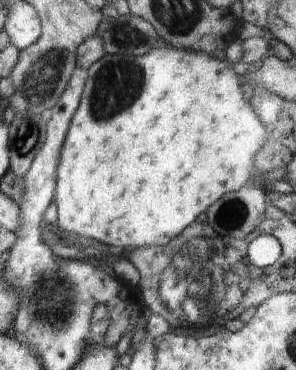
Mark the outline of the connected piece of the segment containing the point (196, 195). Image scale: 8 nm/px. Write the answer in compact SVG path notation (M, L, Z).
M177 47L153 48L141 56L103 55L88 68L87 80L81 95L81 100L75 114L72 116L57 167L56 193L54 202L57 205L58 219L55 222L59 233L64 236L81 234L95 238L103 244L119 246L125 250L141 247L163 246L176 236L179 236L197 216L223 196L231 191L239 190L251 182L255 176L254 158L265 144L264 123L257 118L256 110L250 101L243 99L241 77L233 71L229 60L220 60L203 51L178 49Z

